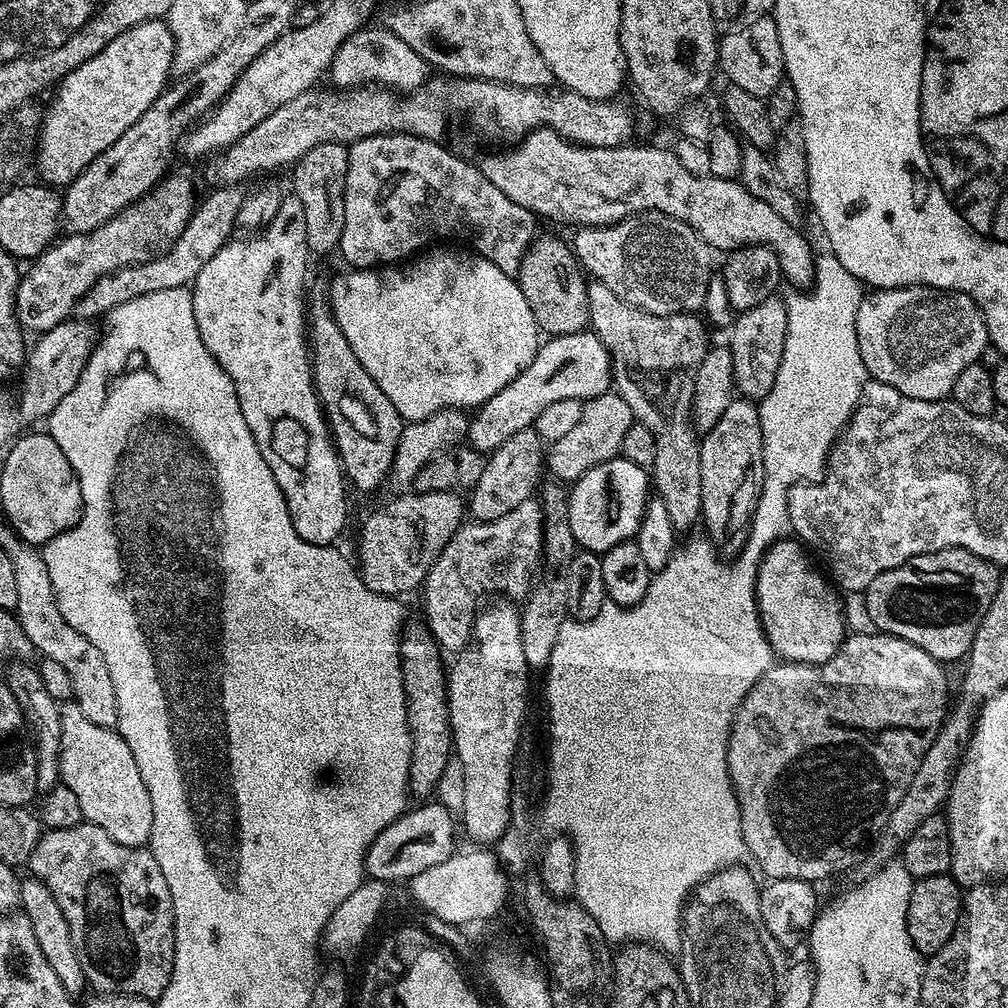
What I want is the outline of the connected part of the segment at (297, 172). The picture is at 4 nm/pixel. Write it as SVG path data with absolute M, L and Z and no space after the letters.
M342 144L314 146L314 150L310 150L301 160L296 161L291 172L291 191L298 198L302 211L306 213L306 242L309 253L335 253L340 246L342 226L346 226L348 148Z

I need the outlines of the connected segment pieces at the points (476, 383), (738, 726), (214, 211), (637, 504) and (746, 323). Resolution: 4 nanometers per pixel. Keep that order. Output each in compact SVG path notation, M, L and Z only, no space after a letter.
M436 252L433 256L421 255L411 262L401 263L399 266L384 266L377 270L375 267L367 268L353 267L352 272L340 272L332 280L332 296L330 295L330 307L332 319L336 321L338 330L346 336L346 342L354 354L358 354L358 362L366 366L366 374L378 382L382 394L394 402L394 410L398 410L401 420L411 422L413 420L425 420L428 416L433 416L435 412L441 412L444 408L458 408L461 410L475 410L481 404L486 403L502 386L506 386L530 362L536 357L536 349L542 343L542 333L536 327L534 314L530 314L530 306L522 294L519 283L513 277L506 275L494 262L490 262L486 257L479 254L473 255L473 260L467 260L464 256L455 256L452 252Z
M879 630L872 633L858 633L849 635L841 644L840 648L834 654L834 658L830 658L824 664L793 664L791 662L776 662L771 668L766 670L766 674L762 674L762 678L758 678L758 682L754 682L754 686L746 694L744 701L736 710L736 715L732 718L732 728L728 732L728 753L726 754L726 762L728 763L728 773L732 779L732 789L736 792L738 798L738 806L740 807L740 821L742 822L742 834L744 835L744 847L749 857L756 859L756 864L765 872L765 877L781 880L782 878L798 878L809 882L817 882L816 880L824 880L827 876L832 876L835 872L844 872L847 868L852 868L859 862L863 856L867 857L870 852L870 845L873 843L874 837L884 828L884 823L890 818L890 814L894 810L894 806L898 806L898 802L902 802L902 794L906 794L910 782L914 782L914 774L918 770L918 766L922 762L922 758L926 754L926 750L934 742L934 738L938 734L938 730L944 725L946 711L949 707L948 698L948 678L944 674L945 665L939 660L935 660L926 650L922 650L918 646L914 646L910 642L906 642L897 636L889 636Z
M225 184L217 187L217 192L212 193L204 202L197 203L188 224L182 230L182 234L170 246L168 252L163 252L158 258L154 258L145 264L131 264L130 267L119 268L114 272L108 272L98 280L85 294L76 306L75 313L84 320L94 320L98 314L105 315L110 309L121 305L122 302L133 300L146 294L154 294L158 290L174 290L175 288L188 288L195 281L196 275L222 250L222 246L233 239L234 225L238 218L238 210L242 206L246 192L240 184Z
M617 458L586 470L582 478L574 481L568 494L568 521L573 541L581 549L597 554L629 543L640 528L649 499L649 473L634 462Z
M774 294L766 298L766 302L758 302L750 310L739 313L730 325L732 341L730 347L734 358L734 382L736 392L743 399L759 402L774 386L774 378L778 378L778 366L782 362L782 350L786 346L786 334L788 333L788 305L783 299L779 300L779 295Z

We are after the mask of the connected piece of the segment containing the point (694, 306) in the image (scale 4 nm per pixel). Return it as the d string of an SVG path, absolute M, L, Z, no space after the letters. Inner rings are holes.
M640 212L637 216L627 216L616 224L602 224L599 228L581 227L576 236L574 251L579 260L581 269L591 279L600 280L618 298L622 298L630 306L643 312L669 316L679 312L699 313L706 302L708 282L713 275L712 256L713 249L688 224L678 222L661 212ZM628 236L640 236L640 248L644 251L644 260L636 260L636 248L628 244Z

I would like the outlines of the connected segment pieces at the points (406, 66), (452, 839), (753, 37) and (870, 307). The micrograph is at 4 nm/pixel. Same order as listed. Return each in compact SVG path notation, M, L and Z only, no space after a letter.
M365 26L359 32L354 33L344 45L336 52L336 57L332 59L330 69L330 77L337 84L335 87L340 90L347 90L357 86L364 86L371 82L376 86L396 86L399 80L424 80L430 73L429 65L424 63L423 58L414 50L410 50L410 46L406 46L406 42L402 42L402 38L398 38L387 27L372 28L373 26Z
M424 802L421 803L424 804L421 808L413 807L405 811L404 815L394 820L390 826L386 826L386 830L378 834L378 838L374 838L364 859L365 873L371 879L409 882L430 866L438 866L440 862L446 861L457 851L458 824L457 821L456 824L452 821L453 813L439 802L428 803L432 802Z
M765 14L741 23L733 32L718 40L718 68L734 88L746 90L749 94L767 98L785 79L782 42L778 38L778 26L771 15Z
M923 284L869 291L858 306L856 333L865 373L871 379L886 382L886 386L894 386L894 390L919 400L951 397L958 374L962 374L966 366L977 363L982 348L990 343L984 315L969 296L961 292L945 292L943 288L926 288Z

